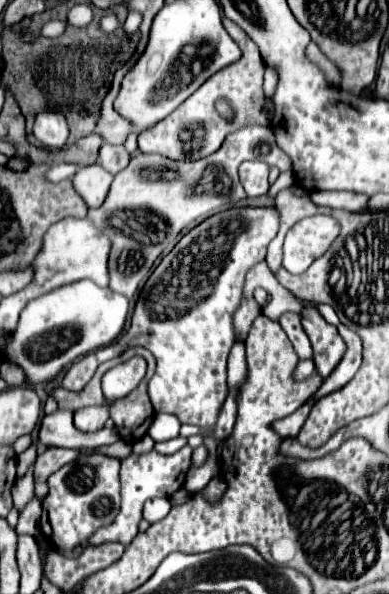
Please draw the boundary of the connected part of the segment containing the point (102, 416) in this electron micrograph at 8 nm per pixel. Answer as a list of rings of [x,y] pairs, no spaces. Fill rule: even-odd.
[[[85,407],[75,413],[75,427],[83,433],[93,433],[105,425],[109,419],[107,407]]]

